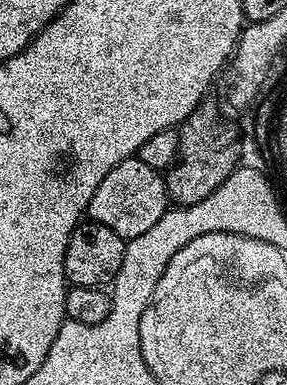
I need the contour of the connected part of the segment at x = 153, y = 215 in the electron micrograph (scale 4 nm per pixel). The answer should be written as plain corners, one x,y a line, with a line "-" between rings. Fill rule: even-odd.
136,157
127,161
119,161
103,181
99,181
99,189
89,202
88,218
99,225
107,225
107,229
115,229
119,237
126,241
139,237
139,233
147,233
159,217
170,206
171,200
165,191
165,175
151,169
151,165
143,165

